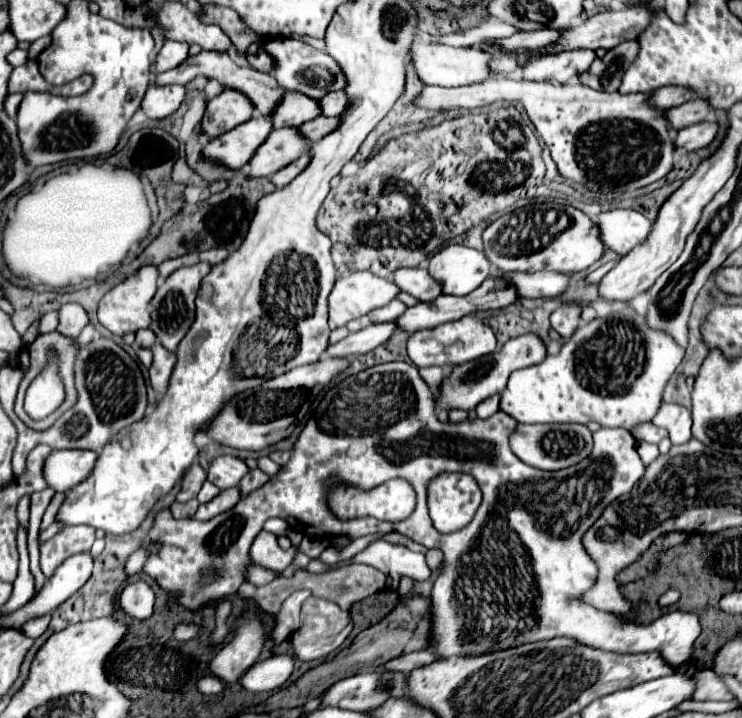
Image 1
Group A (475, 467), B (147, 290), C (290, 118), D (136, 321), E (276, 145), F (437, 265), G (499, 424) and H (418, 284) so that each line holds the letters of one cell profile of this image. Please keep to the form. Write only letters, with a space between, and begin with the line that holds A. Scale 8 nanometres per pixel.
A G
B D
C
E
F
H

